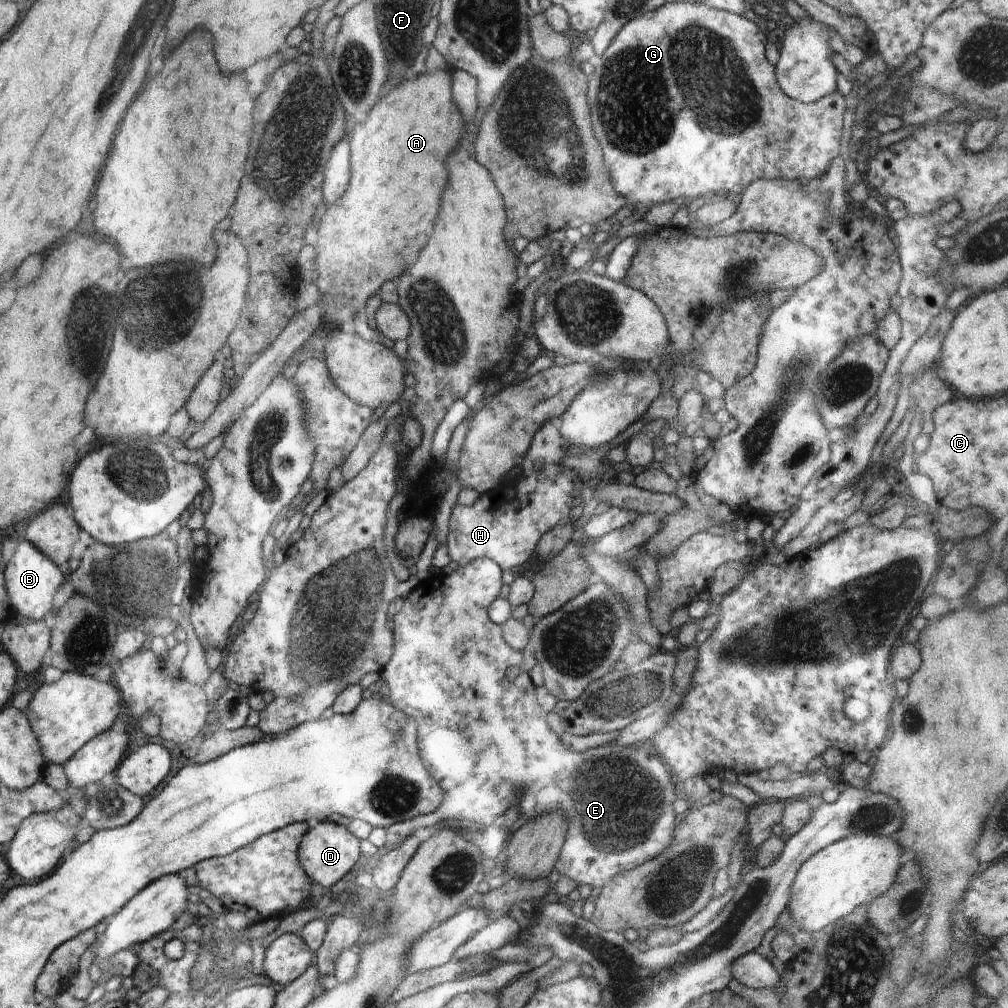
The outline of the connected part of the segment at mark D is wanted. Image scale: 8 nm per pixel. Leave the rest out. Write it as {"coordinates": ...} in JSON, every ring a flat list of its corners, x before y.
{"coordinates":[[334,819,319,821,318,826,310,826,308,834,300,844,300,862,311,881,329,888,342,880,348,872,355,872,361,861,359,840,345,826,334,824]]}

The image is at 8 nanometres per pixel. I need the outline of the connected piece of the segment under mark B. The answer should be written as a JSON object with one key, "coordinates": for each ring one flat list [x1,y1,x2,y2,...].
{"coordinates":[[30,541,18,542,16,551,5,567,5,588,8,592,11,610,23,614,26,618,42,621,46,612,52,608,54,592,62,584,64,576,58,572,58,566]]}

